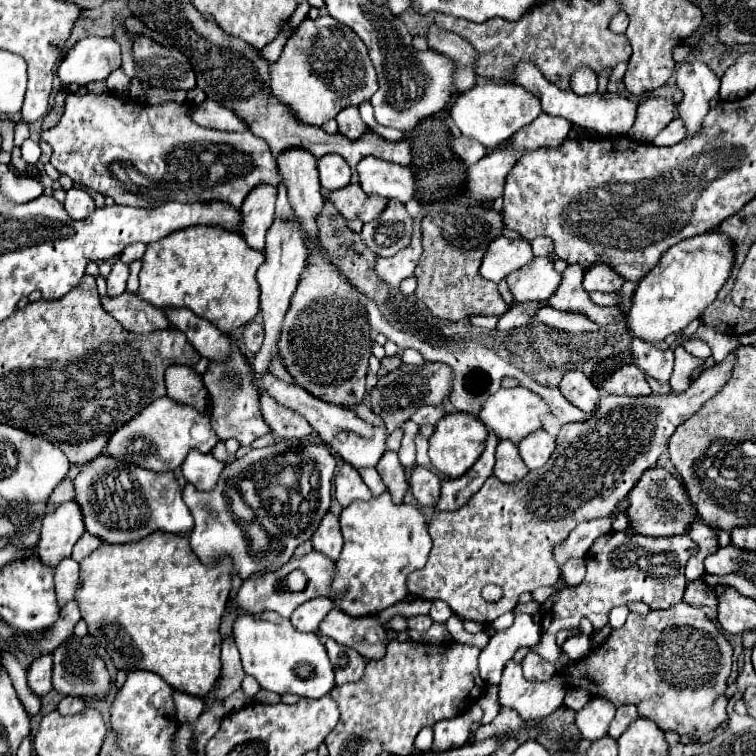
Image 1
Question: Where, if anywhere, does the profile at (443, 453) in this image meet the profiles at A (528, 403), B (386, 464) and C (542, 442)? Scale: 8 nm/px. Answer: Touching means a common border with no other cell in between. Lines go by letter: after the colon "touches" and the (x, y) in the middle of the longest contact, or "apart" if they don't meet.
A: touches (483, 422)
B: apart
C: apart

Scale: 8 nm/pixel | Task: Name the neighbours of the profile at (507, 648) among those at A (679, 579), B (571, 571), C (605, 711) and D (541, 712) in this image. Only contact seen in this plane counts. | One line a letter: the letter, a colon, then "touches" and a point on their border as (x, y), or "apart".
A: touches (539, 640)
B: apart
C: apart
D: touches (503, 671)

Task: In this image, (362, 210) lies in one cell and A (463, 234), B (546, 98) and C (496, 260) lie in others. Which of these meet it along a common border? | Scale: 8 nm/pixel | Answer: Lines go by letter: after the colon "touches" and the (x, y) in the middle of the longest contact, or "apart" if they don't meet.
A: apart
B: apart
C: apart

